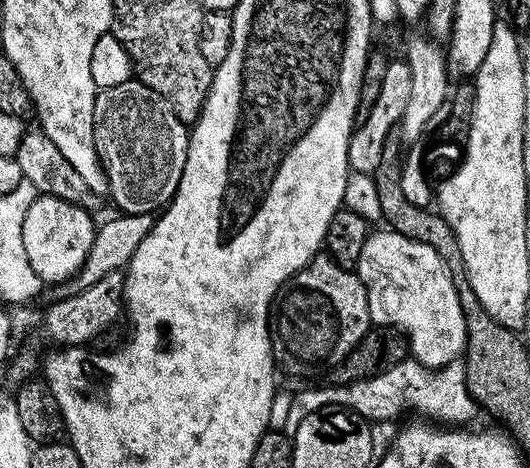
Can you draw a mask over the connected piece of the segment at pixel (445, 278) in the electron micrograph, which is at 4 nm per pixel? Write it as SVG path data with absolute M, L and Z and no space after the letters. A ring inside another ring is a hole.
M384 229L370 233L356 268L358 277L366 282L370 323L399 331L406 338L410 355L429 368L442 367L456 361L468 343L468 319L448 261L429 242L417 242L413 238L403 237L395 229Z

